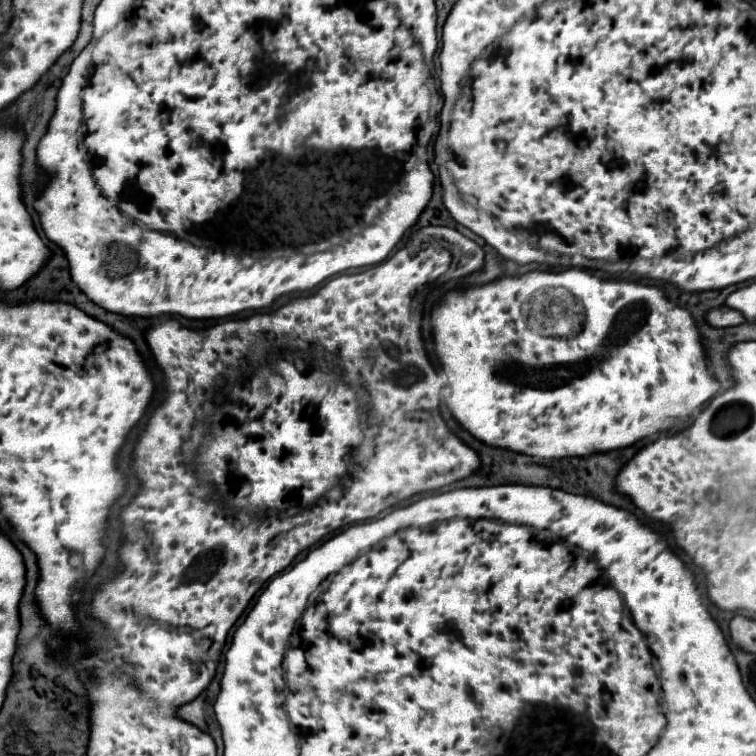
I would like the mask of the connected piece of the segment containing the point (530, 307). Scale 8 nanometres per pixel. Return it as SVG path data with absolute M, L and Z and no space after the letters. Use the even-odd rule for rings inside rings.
M568 268L560 272L530 272L520 278L500 278L486 286L476 286L464 292L450 292L444 296L440 304L436 304L431 310L431 335L434 341L433 352L436 352L438 366L444 368L444 376L450 386L450 396L441 399L440 411L446 422L446 418L453 420L464 430L468 430L474 438L508 448L514 452L530 454L538 460L548 458L566 458L566 456L588 456L594 452L608 452L616 448L630 446L650 434L664 432L682 420L690 418L696 408L700 408L704 402L708 402L720 384L714 380L712 372L706 366L704 360L704 348L700 344L700 334L696 330L694 318L674 302L670 302L662 288L658 286L646 286L636 284L630 280L602 280L586 270L580 268ZM506 344L516 344L520 348L520 356L516 360L504 356L502 348Z

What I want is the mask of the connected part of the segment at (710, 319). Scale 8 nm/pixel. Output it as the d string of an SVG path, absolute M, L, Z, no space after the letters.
M718 306L718 308L712 308L706 312L704 320L714 326L714 328L726 328L726 326L738 326L744 322L742 314L732 310L732 308L726 308L726 306Z

